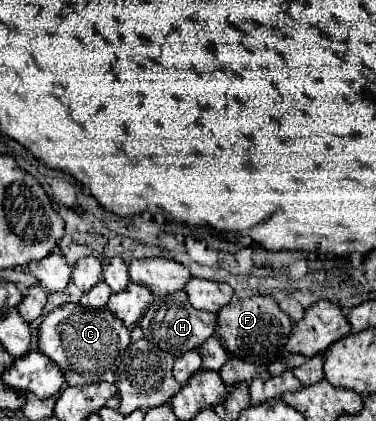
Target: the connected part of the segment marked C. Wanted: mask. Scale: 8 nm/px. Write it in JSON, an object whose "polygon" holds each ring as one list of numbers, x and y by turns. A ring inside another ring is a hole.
{"polygon":[[63,304,51,310,39,326,39,350,65,374,69,386,113,382,121,356,129,346,129,330,107,308,89,310,81,304]]}

